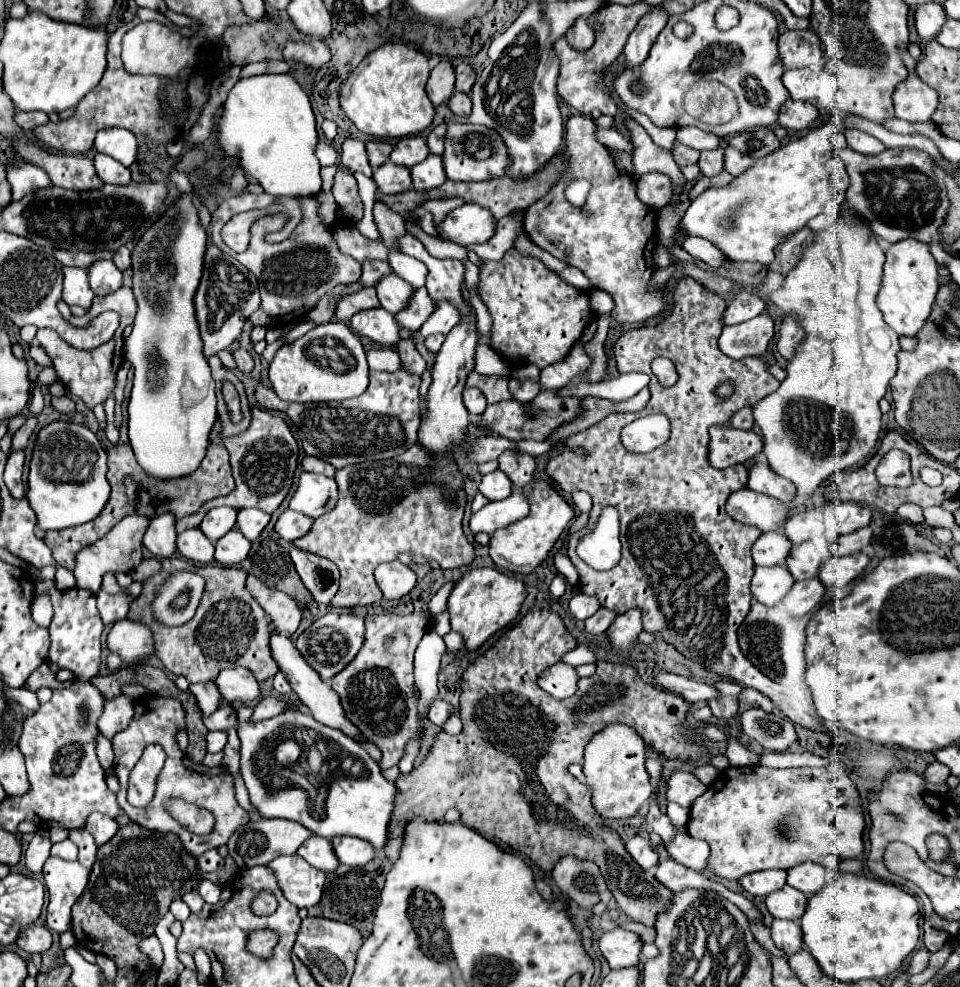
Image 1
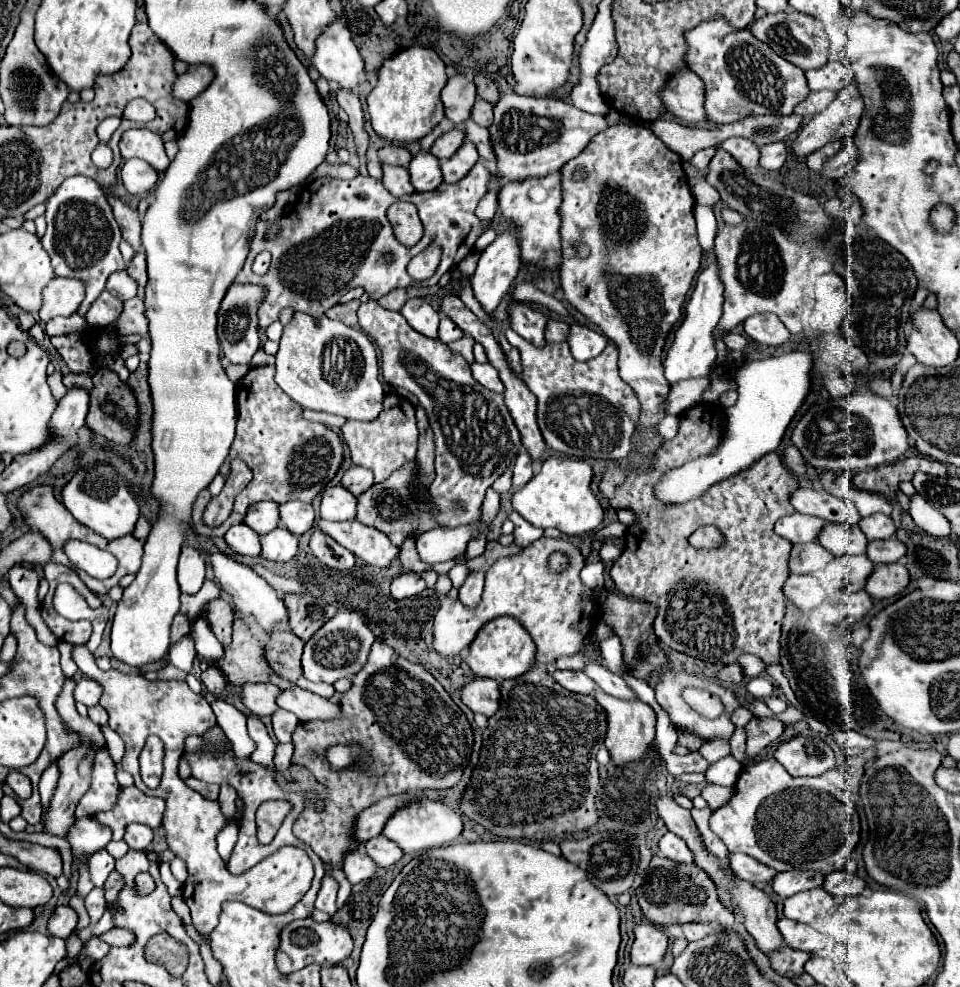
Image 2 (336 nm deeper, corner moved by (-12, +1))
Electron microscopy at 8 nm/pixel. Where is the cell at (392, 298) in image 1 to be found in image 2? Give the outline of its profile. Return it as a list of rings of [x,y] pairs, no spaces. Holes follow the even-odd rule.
[[[411,298],[411,300],[407,300],[405,306],[401,308],[401,314],[411,324],[413,330],[417,330],[419,334],[437,338],[439,312],[425,298]]]

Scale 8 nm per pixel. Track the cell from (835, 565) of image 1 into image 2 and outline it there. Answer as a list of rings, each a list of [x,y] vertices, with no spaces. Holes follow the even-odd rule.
[[[903,562],[875,566],[865,582],[865,592],[873,598],[891,598],[909,584],[909,572]]]

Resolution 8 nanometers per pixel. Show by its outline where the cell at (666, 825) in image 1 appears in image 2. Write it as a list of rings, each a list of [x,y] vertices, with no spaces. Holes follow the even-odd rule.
[[[589,664],[585,668],[585,672],[589,674],[589,678],[595,680],[595,684],[605,694],[611,694],[611,696],[615,696],[619,700],[635,700],[635,692],[627,686],[627,682],[621,676],[617,676],[613,672],[609,672],[607,668],[603,668],[601,664]]]

